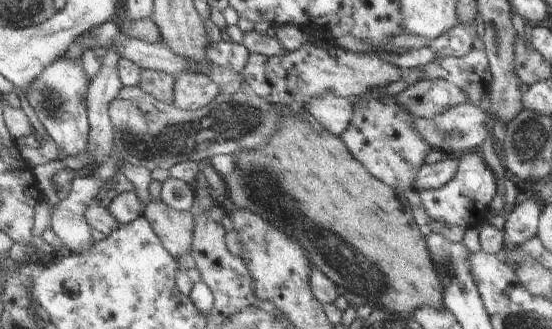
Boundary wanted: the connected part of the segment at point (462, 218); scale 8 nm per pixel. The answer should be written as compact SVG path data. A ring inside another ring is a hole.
M478 150L466 151L458 156L456 173L454 179L440 189L420 191L419 198L430 219L449 226L460 225L460 227L470 228L473 223L478 223L485 218L486 203L495 195L495 180L492 171L482 161Z

